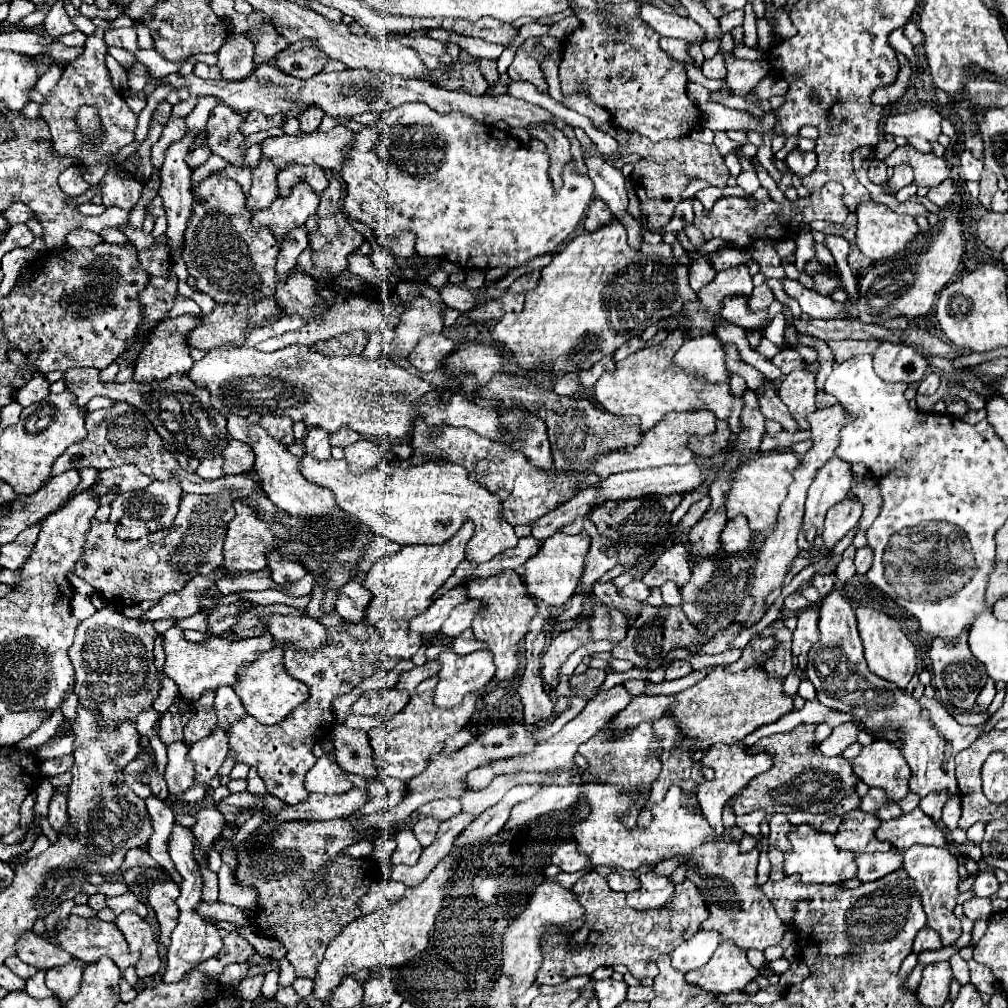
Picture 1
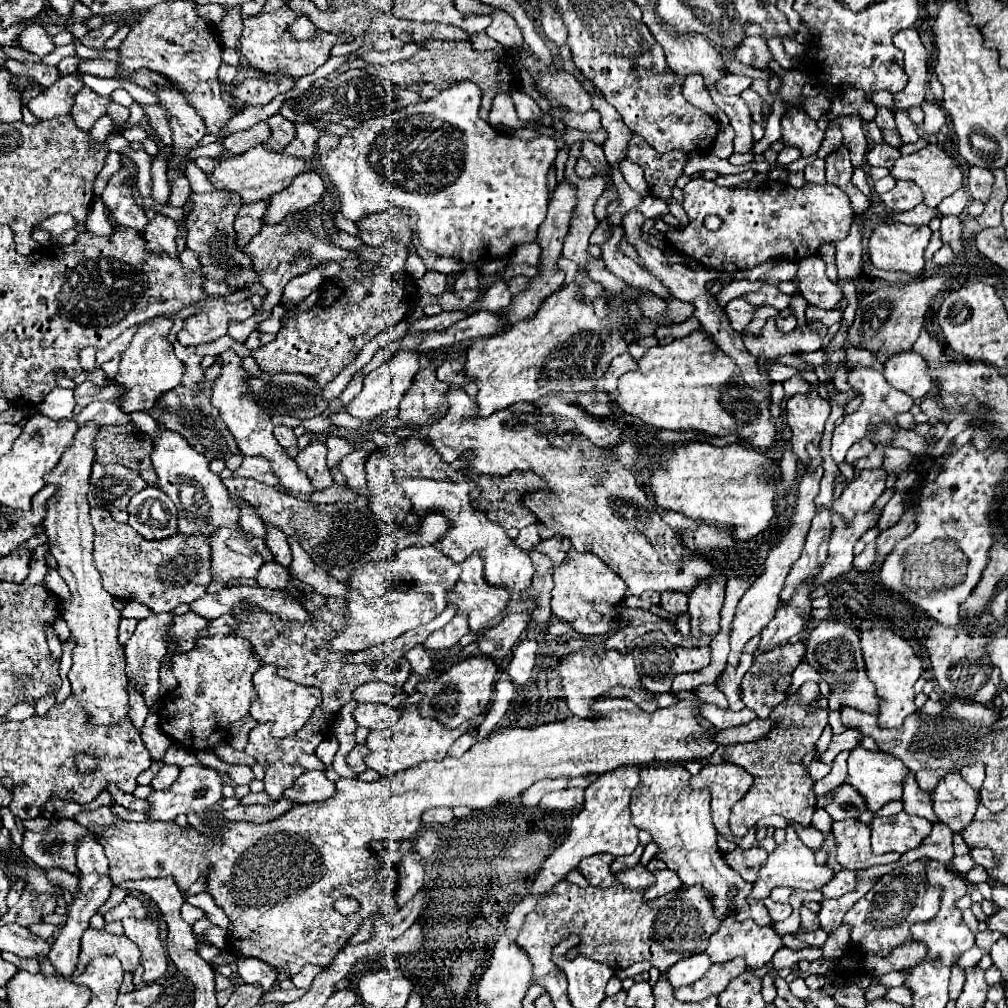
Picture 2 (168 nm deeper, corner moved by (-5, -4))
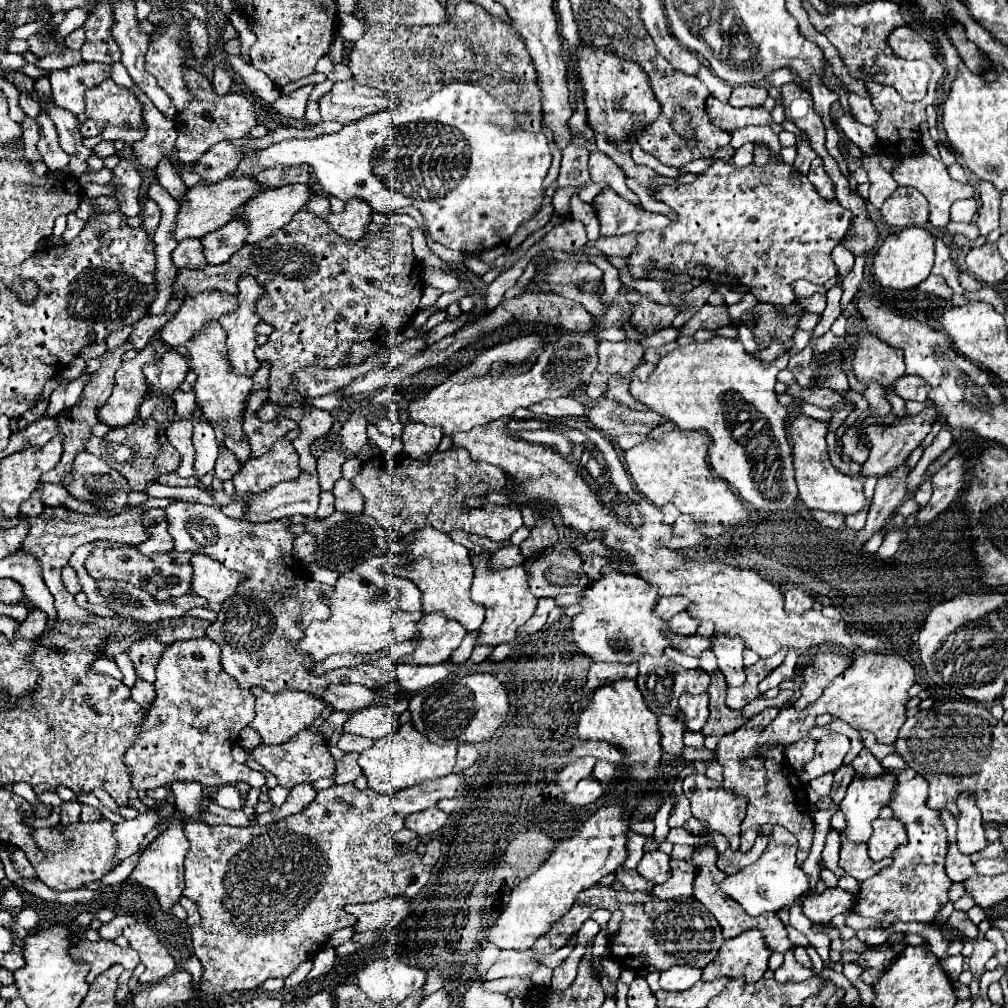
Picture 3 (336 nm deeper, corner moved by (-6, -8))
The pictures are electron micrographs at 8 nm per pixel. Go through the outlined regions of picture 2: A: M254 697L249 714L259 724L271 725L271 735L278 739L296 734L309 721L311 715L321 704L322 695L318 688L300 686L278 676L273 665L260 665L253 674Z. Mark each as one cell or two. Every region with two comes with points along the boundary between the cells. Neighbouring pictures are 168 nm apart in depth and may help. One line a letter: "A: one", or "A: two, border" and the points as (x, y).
A: one

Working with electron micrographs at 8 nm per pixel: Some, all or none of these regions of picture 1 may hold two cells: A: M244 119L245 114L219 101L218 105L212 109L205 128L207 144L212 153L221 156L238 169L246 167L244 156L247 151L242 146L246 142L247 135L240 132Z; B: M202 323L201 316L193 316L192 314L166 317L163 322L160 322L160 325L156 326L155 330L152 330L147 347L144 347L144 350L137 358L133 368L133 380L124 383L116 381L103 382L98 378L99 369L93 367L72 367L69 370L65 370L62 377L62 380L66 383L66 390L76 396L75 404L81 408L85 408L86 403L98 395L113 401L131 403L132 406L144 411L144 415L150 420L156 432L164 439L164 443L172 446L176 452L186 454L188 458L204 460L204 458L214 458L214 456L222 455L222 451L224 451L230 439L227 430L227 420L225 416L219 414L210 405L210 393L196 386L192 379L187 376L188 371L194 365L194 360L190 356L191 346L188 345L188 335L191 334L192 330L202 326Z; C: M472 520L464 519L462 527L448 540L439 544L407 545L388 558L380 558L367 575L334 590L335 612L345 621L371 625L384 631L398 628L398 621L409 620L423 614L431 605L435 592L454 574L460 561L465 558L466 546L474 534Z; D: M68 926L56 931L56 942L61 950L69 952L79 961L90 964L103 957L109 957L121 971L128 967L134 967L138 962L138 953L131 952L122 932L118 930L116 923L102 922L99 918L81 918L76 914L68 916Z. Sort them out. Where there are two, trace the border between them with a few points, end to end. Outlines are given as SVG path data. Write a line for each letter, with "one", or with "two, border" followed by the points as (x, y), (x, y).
A: one
B: two, border (186, 373), (171, 373), (163, 378), (142, 382), (135, 381), (133, 378)
C: two, border (362, 579), (361, 584), (368, 591), (370, 597), (365, 610), (365, 619), (368, 624)
D: one

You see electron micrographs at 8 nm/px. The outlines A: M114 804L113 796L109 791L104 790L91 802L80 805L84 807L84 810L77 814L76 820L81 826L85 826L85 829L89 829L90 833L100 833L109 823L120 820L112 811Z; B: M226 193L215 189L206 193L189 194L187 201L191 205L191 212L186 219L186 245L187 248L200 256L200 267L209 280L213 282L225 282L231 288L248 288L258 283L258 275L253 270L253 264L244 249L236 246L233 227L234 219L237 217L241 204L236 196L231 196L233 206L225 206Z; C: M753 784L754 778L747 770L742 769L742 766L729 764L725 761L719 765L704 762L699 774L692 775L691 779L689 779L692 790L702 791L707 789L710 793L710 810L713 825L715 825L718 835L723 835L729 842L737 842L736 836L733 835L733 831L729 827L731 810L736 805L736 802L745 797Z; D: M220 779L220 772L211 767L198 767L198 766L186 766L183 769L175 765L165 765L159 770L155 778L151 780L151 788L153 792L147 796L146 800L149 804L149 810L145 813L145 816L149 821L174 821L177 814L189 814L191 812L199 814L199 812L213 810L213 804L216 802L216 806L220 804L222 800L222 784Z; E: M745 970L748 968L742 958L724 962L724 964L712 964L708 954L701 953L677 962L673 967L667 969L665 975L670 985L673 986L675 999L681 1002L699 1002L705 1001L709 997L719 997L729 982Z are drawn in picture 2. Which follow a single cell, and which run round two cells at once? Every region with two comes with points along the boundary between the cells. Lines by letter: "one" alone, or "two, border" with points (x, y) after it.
A: two, border (111, 805), (101, 805), (95, 809), (84, 809)
B: one
C: one
D: two, border (180, 769), (169, 787), (153, 791)
E: two, border (712, 964), (695, 981), (674, 989)

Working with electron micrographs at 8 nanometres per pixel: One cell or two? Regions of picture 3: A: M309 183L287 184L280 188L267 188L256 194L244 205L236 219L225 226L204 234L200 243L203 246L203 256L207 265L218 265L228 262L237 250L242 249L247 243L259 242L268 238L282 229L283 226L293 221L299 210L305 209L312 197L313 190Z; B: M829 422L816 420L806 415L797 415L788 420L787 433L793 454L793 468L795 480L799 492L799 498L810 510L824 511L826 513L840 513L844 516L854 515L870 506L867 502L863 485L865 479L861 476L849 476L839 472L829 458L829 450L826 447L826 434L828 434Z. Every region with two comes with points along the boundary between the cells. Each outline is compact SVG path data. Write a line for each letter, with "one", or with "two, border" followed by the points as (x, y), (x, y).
A: two, border (236, 218), (241, 218), (248, 226), (248, 232), (245, 237), (246, 243)
B: one

